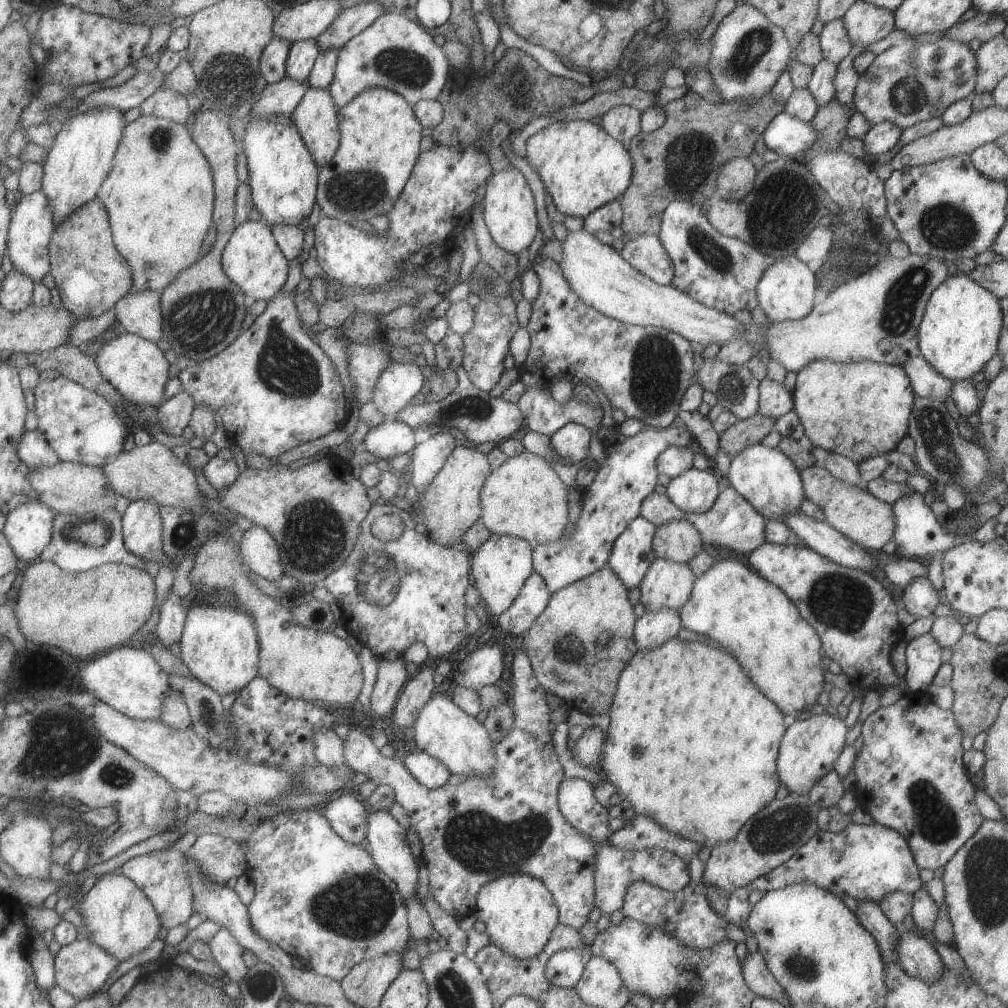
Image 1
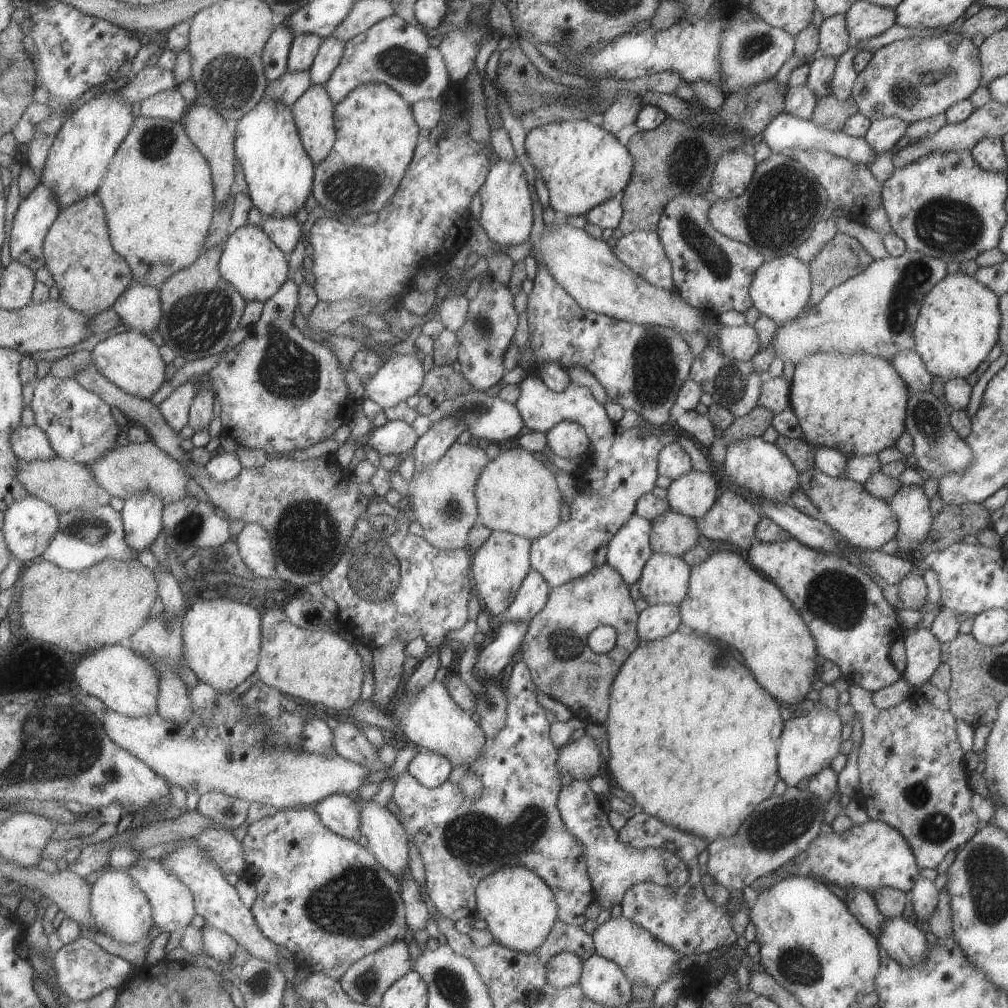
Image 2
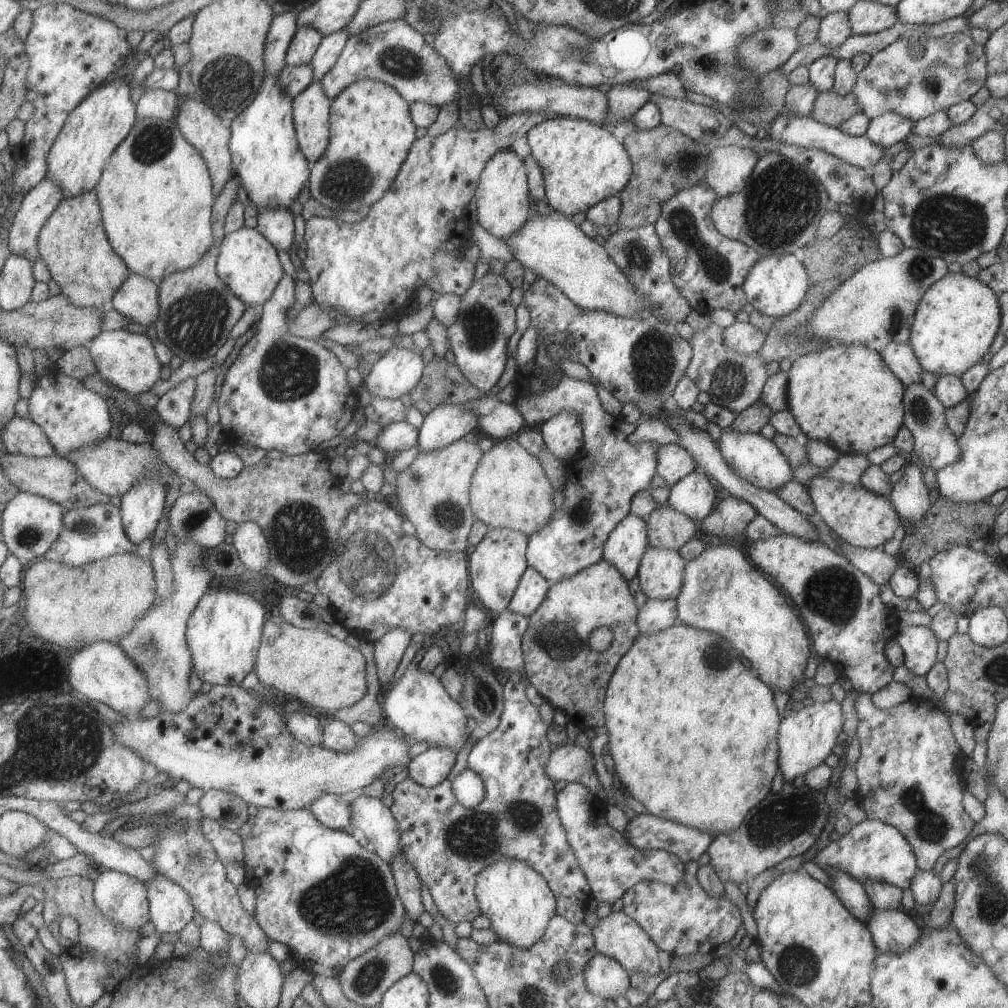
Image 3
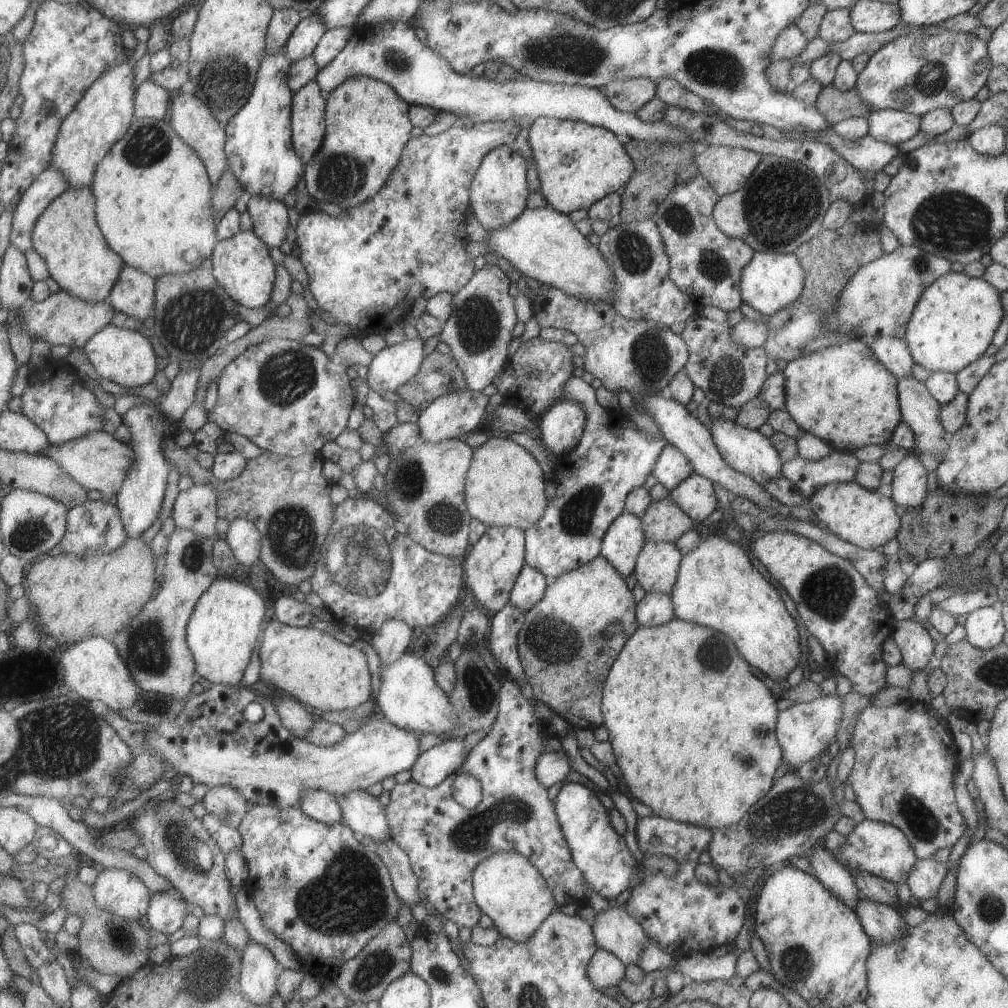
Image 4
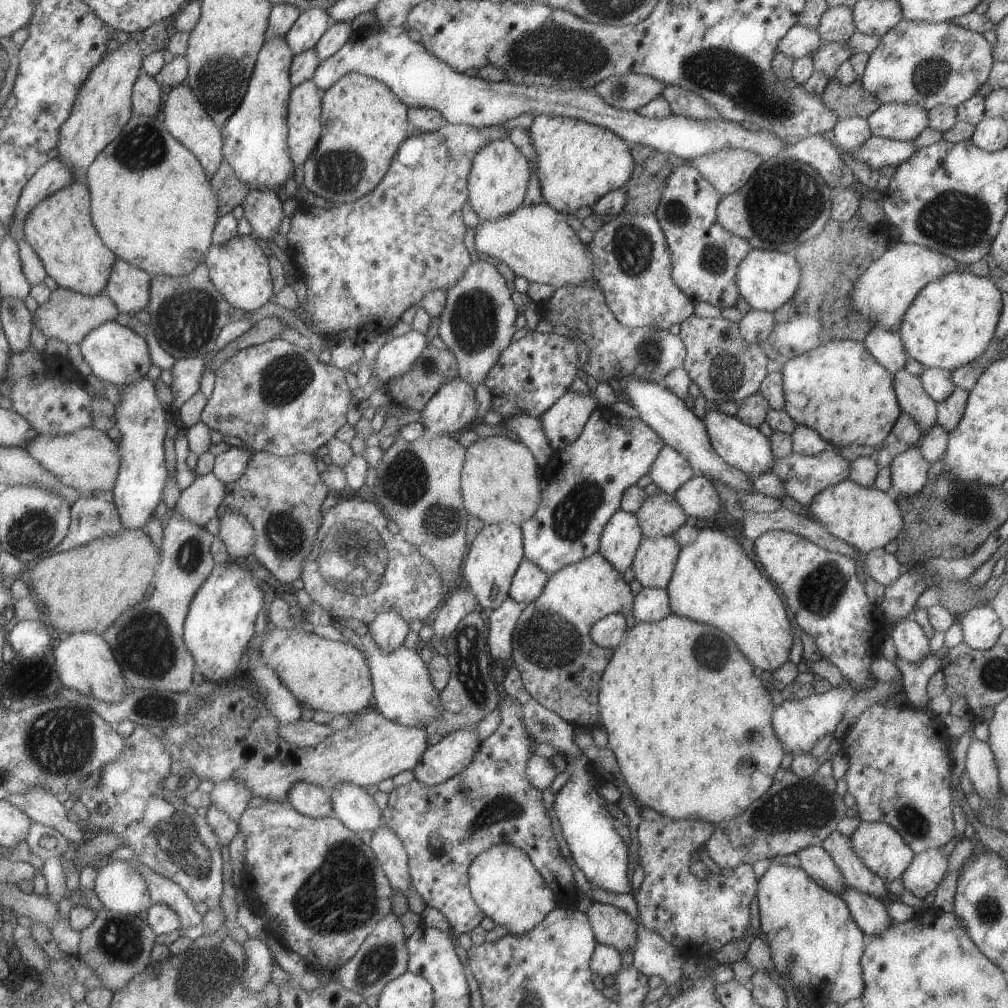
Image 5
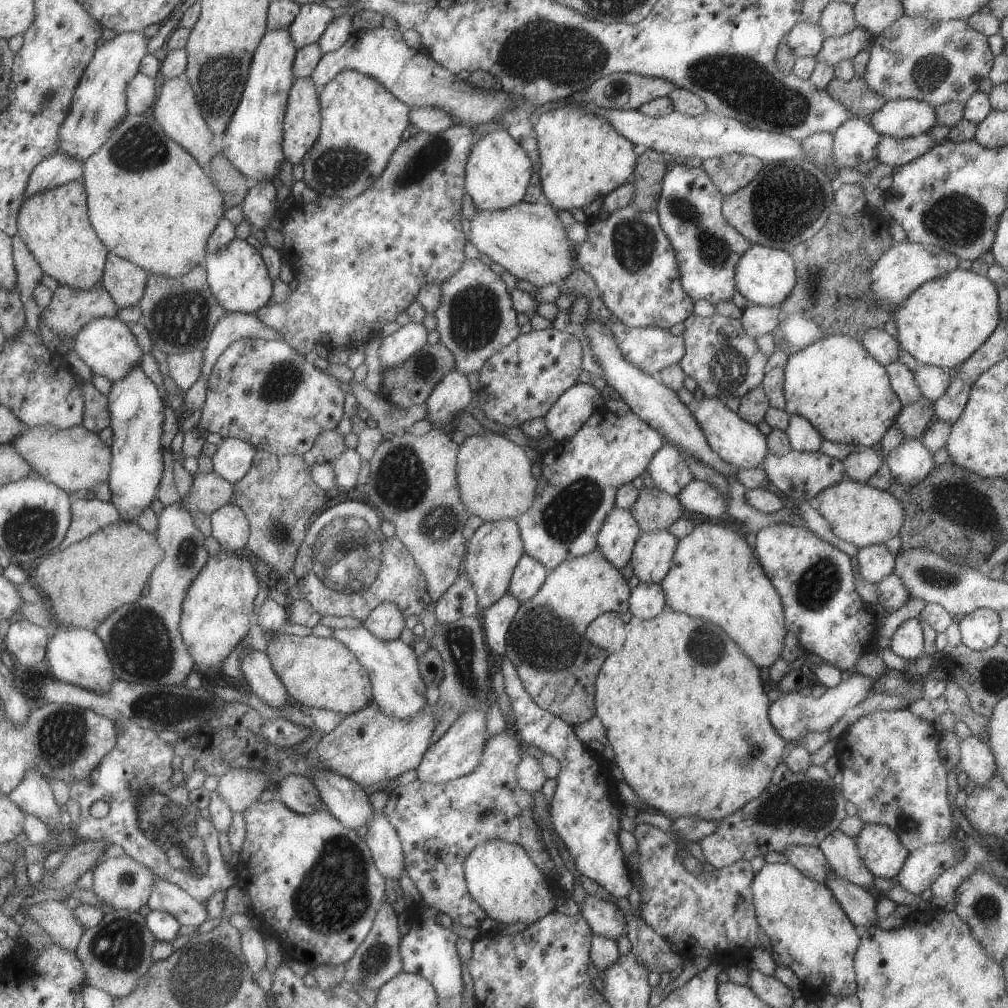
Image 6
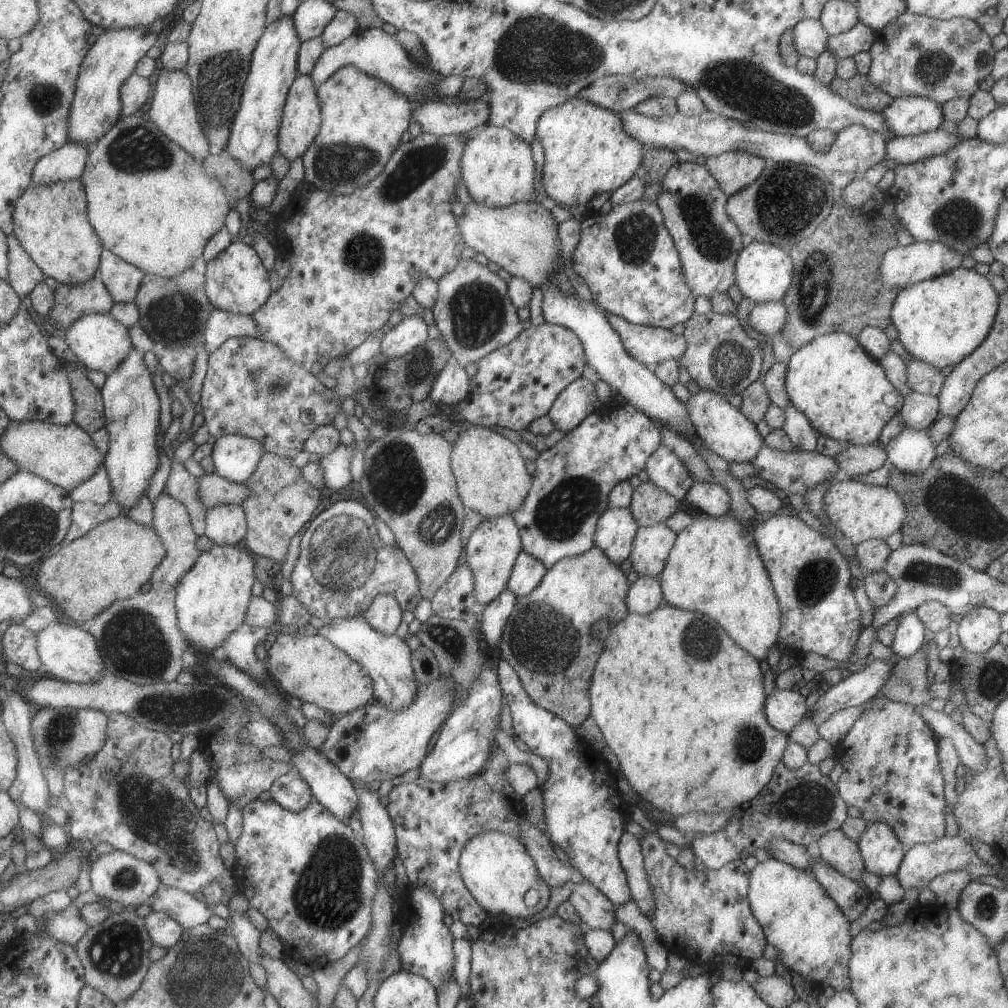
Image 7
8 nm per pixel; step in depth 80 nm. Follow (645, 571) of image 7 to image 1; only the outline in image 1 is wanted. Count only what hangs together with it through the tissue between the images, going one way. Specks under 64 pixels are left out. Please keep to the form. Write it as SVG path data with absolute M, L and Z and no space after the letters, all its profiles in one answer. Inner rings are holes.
M655 558L638 586L639 602L647 613L657 609L679 612L689 600L694 577L686 564Z

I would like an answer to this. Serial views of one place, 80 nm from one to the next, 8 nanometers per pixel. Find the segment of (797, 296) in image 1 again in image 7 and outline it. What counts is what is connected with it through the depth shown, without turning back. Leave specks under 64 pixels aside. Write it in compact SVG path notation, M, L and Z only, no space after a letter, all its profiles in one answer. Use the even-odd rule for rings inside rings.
M751 241L738 252L734 264L734 284L744 298L754 303L781 301L791 284L792 274L792 260L787 250L769 243Z

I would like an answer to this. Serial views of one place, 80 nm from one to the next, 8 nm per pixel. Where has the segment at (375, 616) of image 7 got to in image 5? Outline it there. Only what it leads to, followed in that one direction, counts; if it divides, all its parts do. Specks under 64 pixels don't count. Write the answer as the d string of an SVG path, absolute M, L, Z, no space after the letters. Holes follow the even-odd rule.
M381 611L367 628L370 639L385 654L389 654L403 645L403 638L407 636L410 626L395 611Z

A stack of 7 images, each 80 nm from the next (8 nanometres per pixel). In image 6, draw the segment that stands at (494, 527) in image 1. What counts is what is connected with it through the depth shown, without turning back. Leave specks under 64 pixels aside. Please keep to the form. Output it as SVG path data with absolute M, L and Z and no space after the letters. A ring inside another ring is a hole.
M486 432L467 437L458 445L456 477L460 499L468 515L478 516L483 522L515 519L533 504L536 490L536 477L532 475L532 463L525 455L524 447L518 446L505 436Z

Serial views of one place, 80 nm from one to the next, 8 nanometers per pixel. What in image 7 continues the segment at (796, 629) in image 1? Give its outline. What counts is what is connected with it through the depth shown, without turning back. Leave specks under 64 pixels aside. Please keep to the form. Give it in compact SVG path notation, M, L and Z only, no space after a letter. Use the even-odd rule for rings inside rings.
M729 514L723 518L706 515L705 518L693 519L685 530L676 534L664 569L657 578L661 585L663 604L709 616L729 634L729 638L737 642L737 646L741 646L758 661L765 661L771 648L778 643L780 606L757 547L741 532L745 530L741 528L739 520Z

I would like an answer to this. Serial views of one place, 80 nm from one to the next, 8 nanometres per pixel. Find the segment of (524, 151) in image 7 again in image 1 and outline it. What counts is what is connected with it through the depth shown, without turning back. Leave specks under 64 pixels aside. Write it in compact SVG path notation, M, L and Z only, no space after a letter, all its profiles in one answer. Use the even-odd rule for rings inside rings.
M511 167L509 170L502 170L498 174L491 174L483 196L484 223L487 225L493 242L512 255L525 252L537 234L538 220L536 204L533 203L531 190L521 171Z

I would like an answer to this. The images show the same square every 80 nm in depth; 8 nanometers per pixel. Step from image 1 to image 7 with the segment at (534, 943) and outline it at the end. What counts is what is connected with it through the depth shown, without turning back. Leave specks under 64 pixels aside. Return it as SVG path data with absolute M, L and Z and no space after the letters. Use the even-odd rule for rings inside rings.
M485 831L471 837L458 858L458 871L471 896L489 916L507 918L507 922L516 918L525 919L541 912L549 902L550 888L543 882L523 843L512 836ZM527 890L535 890L539 894L539 901L534 906L525 904Z

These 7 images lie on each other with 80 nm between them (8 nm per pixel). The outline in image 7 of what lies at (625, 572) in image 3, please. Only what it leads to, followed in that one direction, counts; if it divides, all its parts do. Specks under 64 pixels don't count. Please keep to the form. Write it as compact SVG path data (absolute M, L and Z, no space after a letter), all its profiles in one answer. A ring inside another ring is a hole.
M608 507L597 519L594 545L619 567L630 555L638 527L628 508Z

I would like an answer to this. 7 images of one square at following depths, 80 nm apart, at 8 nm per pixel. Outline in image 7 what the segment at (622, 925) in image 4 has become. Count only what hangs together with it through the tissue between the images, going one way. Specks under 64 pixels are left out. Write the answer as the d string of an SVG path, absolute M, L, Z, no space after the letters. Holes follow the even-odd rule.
M589 881L576 883L568 901L589 929L609 931L615 920L614 904Z

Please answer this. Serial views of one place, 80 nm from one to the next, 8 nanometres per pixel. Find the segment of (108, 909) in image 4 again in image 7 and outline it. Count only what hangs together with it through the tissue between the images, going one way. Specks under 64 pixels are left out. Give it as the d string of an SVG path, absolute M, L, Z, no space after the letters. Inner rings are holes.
M113 849L108 854L92 855L89 861L89 878L92 891L105 903L119 902L137 908L149 899L160 886L157 871L145 861L126 852Z

